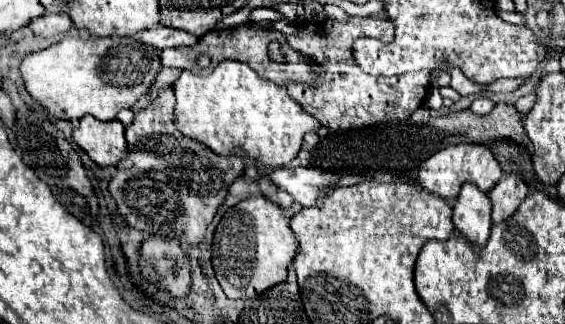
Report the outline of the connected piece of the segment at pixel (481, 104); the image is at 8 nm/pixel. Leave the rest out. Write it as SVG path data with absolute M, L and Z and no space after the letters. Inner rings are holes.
M477 97L473 103L471 103L471 111L477 113L477 115L487 115L491 109L493 109L493 101L487 99L487 97Z

